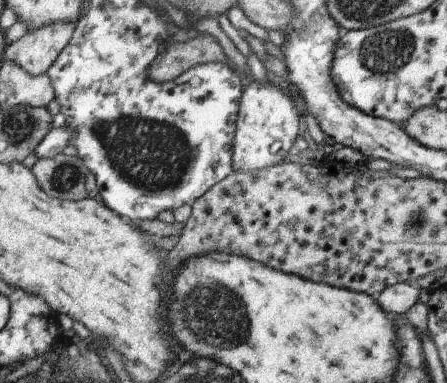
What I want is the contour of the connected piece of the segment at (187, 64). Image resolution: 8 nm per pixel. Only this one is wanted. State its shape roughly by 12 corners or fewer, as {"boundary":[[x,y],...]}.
{"boundary":[[205,34],[171,46],[151,66],[167,84],[203,64],[229,62]]}

